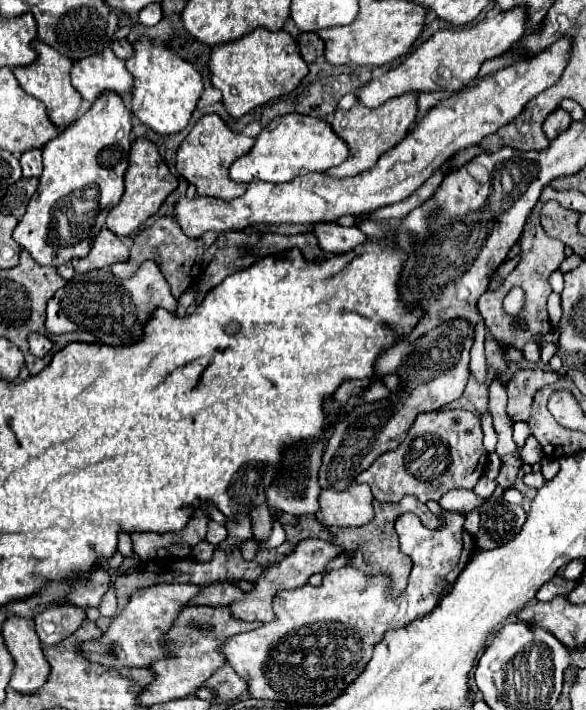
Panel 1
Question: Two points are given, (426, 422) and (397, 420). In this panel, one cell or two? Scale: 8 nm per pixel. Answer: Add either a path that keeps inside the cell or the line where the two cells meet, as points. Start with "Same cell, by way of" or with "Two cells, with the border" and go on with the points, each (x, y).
Two cells, with the border (379, 455), (397, 449), (403, 442), (403, 439), (407, 437), (407, 433), (413, 426), (415, 419), (421, 413), (439, 412), (447, 408)

